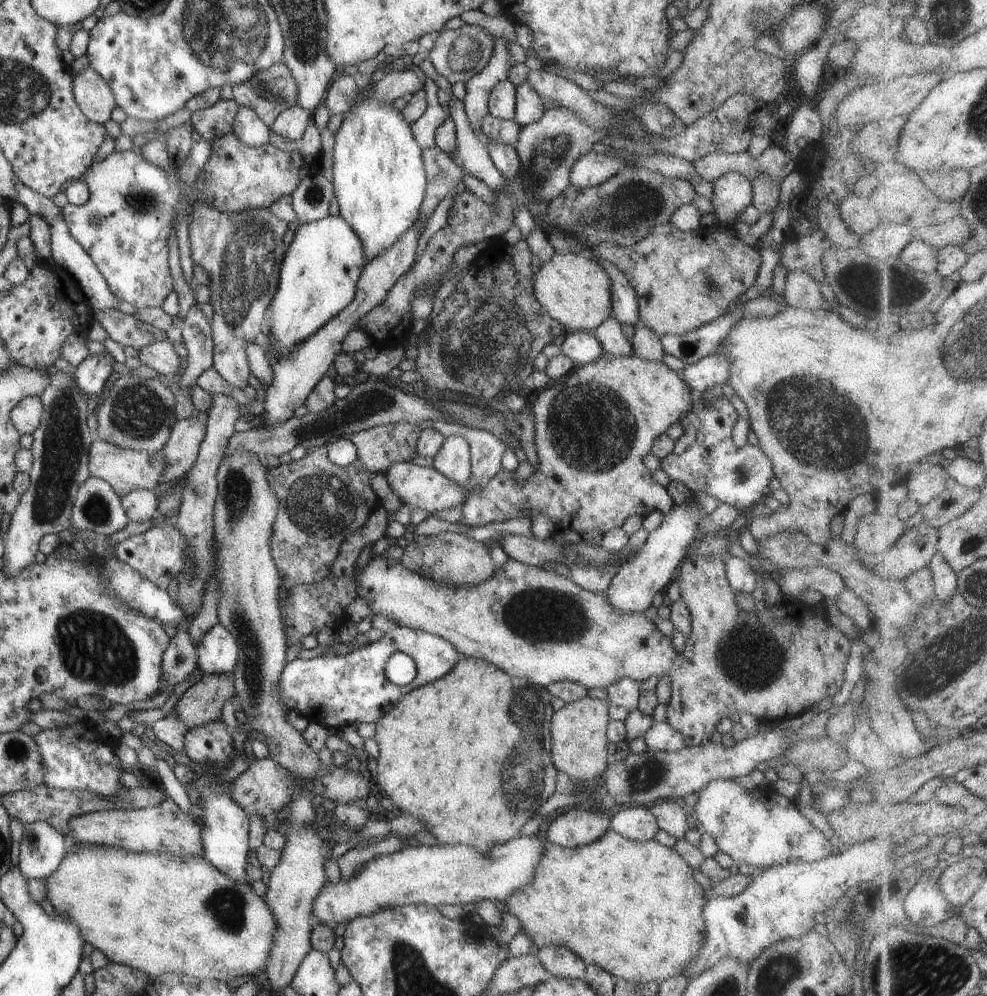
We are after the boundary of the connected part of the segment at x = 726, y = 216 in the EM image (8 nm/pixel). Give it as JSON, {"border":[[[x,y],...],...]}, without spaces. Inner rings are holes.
{"border":[[[721,173],[713,182],[710,202],[718,224],[734,227],[738,214],[751,202],[751,184],[739,173]]]}

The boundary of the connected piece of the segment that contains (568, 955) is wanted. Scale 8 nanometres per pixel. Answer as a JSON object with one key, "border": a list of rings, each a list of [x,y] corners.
{"border":[[[547,945],[536,951],[536,957],[544,966],[546,976],[581,980],[584,975],[586,964],[568,948]]]}

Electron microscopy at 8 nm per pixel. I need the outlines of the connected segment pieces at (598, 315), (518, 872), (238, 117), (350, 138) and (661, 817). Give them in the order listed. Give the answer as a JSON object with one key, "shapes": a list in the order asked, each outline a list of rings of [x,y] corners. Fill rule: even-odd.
{"shapes":[[[[556,252],[541,263],[532,285],[536,301],[553,320],[563,325],[565,332],[593,333],[594,328],[611,315],[610,277],[600,264],[583,256]]],[[[534,835],[517,836],[491,847],[488,853],[480,853],[467,845],[418,845],[403,846],[402,849],[388,855],[379,855],[363,863],[347,879],[340,877],[337,882],[324,882],[319,894],[312,902],[311,914],[314,923],[320,923],[329,929],[337,924],[347,924],[355,917],[368,917],[381,909],[397,905],[461,905],[467,902],[489,899],[504,902],[514,890],[529,884],[534,877],[536,862],[542,853],[542,844]]],[[[238,106],[237,113],[232,121],[231,134],[249,148],[259,148],[263,144],[269,143],[270,131],[265,124],[259,121],[255,112],[247,106]]],[[[371,83],[357,93],[353,105],[343,114],[341,124],[332,135],[333,193],[339,205],[339,215],[355,230],[363,246],[365,262],[379,256],[403,234],[419,215],[424,198],[426,177],[421,160],[422,149],[413,137],[411,126],[401,118],[399,110],[389,102],[379,102],[369,94]]],[[[658,800],[650,804],[647,809],[655,817],[658,828],[676,839],[683,838],[689,829],[685,808],[679,807],[671,800]]]]}

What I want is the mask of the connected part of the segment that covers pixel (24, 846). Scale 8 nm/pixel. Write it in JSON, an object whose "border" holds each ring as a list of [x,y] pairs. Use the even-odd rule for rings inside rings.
{"border":[[[45,821],[25,823],[19,843],[17,868],[26,878],[50,875],[68,849],[68,841]]]}

